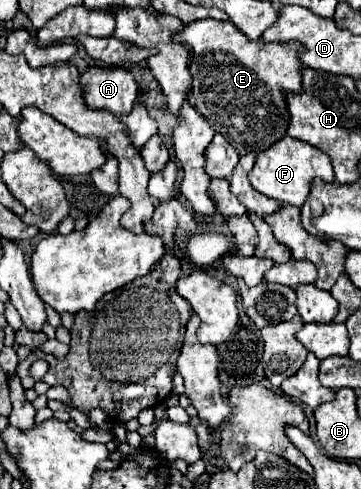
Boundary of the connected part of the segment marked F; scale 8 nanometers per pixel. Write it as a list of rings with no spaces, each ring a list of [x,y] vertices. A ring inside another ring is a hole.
[[[284,136],[278,142],[274,142],[274,146],[270,146],[268,150],[262,150],[256,156],[256,164],[248,174],[250,184],[258,192],[262,192],[268,198],[280,200],[282,204],[292,204],[292,206],[298,206],[298,208],[308,198],[310,182],[314,178],[322,178],[324,182],[334,180],[330,158],[326,154],[322,154],[318,148],[314,148],[306,142],[300,142],[296,138],[290,138],[290,136]]]

